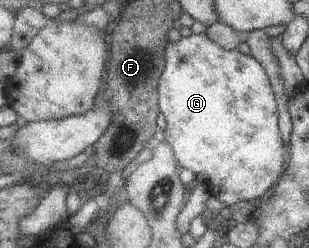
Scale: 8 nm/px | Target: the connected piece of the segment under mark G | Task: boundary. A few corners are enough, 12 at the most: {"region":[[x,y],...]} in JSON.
{"region":[[166,45],[165,141],[226,207],[281,175],[264,69]]}

